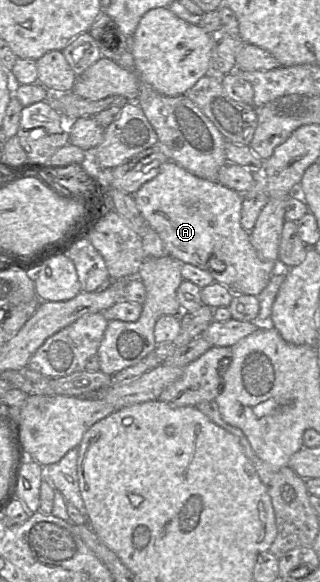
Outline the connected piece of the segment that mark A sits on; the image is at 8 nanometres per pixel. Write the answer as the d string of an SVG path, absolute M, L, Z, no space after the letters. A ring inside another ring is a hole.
M167 161L165 162L161 168L160 172L157 176L155 176L153 179L147 181L144 183L134 194L132 194L135 200L135 203L137 205L138 210L140 211L143 218L146 220L148 225L152 227L155 232L159 235L161 238L164 247L166 248L168 254L172 256L173 258L179 260L181 263L189 263L192 264L202 270L205 270L211 274L211 276L214 278L215 282L218 282L220 284L223 284L227 286L234 294L248 294L248 295L254 295L257 296L260 294L263 289L268 285L270 281L270 277L272 273L280 267L280 264L276 263L270 263L263 261L253 245L250 241L250 232L245 231L240 223L241 219L241 211L242 211L242 194L228 188L226 186L221 185L220 183L216 181L206 180L203 178L199 178L189 171L185 170L178 164L176 164L173 161ZM213 257L217 257L221 259L225 263L225 269L223 271L215 271L212 267L209 266L209 261L213 259Z

